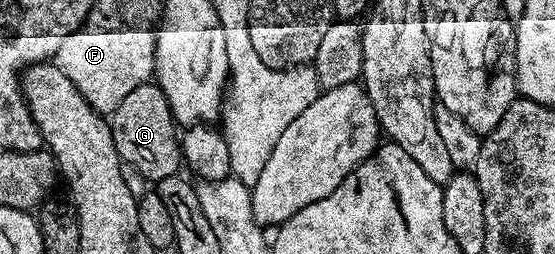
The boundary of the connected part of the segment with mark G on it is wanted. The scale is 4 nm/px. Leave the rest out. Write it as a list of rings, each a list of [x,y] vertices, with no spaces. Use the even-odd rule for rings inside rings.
[[[156,82],[139,85],[123,97],[123,102],[111,112],[111,126],[115,149],[122,163],[135,165],[146,181],[166,179],[182,170],[179,124],[173,118],[171,105]]]

